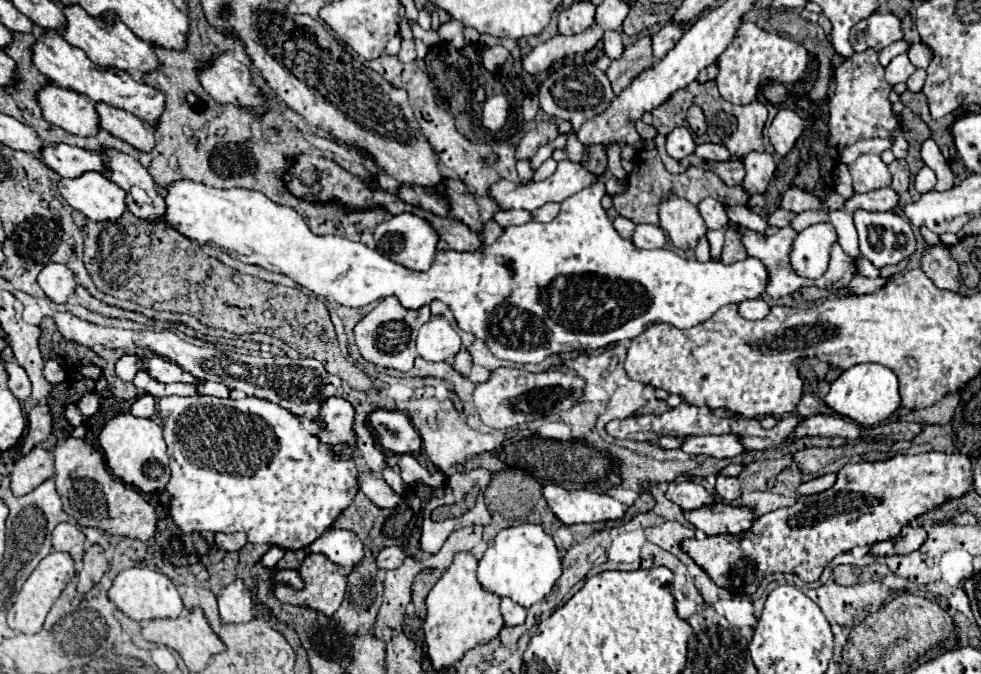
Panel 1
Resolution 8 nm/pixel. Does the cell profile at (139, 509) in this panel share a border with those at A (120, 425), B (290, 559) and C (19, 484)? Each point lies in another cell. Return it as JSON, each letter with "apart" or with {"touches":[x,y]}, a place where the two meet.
{"A":{"touches":[114,476]},"B":"apart","C":{"touches":[53,463]}}

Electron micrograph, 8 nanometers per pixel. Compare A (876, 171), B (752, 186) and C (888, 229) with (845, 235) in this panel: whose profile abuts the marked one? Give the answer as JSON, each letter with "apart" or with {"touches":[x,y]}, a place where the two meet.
{"A":"apart","B":"apart","C":{"touches":[855,235]}}

